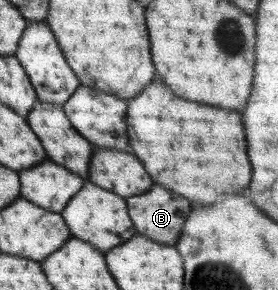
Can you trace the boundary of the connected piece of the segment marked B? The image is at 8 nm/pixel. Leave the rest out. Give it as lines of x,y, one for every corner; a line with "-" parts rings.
153,186
149,192
131,196
125,202
137,235
171,247
179,238
185,216
191,212
185,198
161,186

